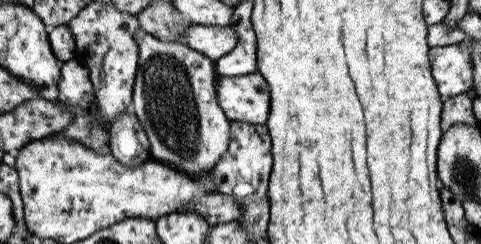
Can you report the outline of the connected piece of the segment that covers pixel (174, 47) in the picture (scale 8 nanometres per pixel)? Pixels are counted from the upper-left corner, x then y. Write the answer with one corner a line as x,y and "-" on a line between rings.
138,28
133,33
138,44
138,71
133,88
131,111
138,118
150,141
151,159
165,163
168,167
200,178
211,173
223,158
229,146
231,120
226,117
216,99
216,61
188,48
182,42
160,41
157,37

